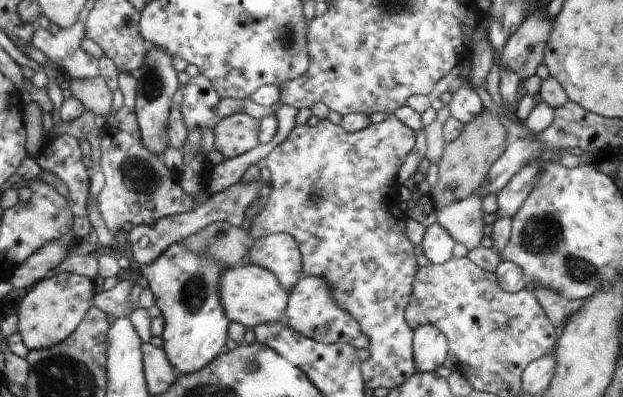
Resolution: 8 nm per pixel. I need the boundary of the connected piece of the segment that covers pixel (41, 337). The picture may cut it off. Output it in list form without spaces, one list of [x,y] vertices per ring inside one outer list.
[[[61,272],[61,274],[53,274],[53,276],[47,276],[45,280],[41,280],[21,300],[19,334],[23,336],[25,344],[31,350],[49,350],[53,346],[59,346],[67,338],[71,338],[79,330],[79,326],[83,324],[87,314],[91,312],[95,294],[97,292],[95,292],[93,280],[87,276]]]

